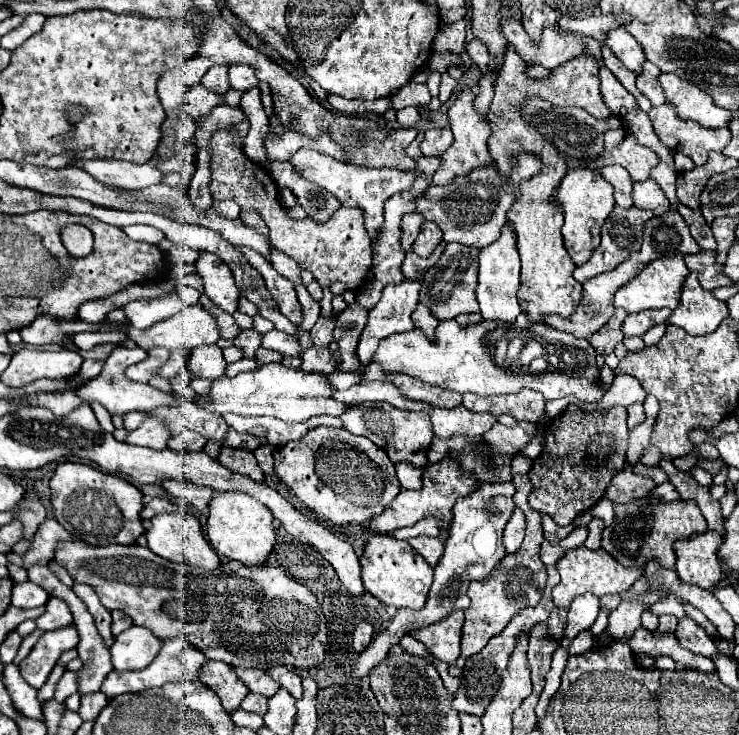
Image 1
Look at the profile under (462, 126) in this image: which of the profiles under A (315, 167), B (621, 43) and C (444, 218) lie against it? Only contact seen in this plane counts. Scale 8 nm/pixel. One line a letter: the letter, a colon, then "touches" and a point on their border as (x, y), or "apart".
A: touches (437, 170)
B: apart
C: touches (462, 174)

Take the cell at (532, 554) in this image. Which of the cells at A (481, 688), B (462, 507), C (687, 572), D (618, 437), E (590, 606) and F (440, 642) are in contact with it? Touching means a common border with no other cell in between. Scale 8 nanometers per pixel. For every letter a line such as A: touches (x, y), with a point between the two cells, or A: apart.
A: touches (505, 626)
B: touches (479, 580)
C: apart
D: touches (530, 493)
E: apart
F: touches (461, 632)

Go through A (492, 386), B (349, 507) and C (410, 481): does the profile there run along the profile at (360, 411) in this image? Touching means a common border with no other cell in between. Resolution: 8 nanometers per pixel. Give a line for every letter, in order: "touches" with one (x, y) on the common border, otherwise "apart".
A: apart
B: touches (372, 442)
C: touches (409, 463)

